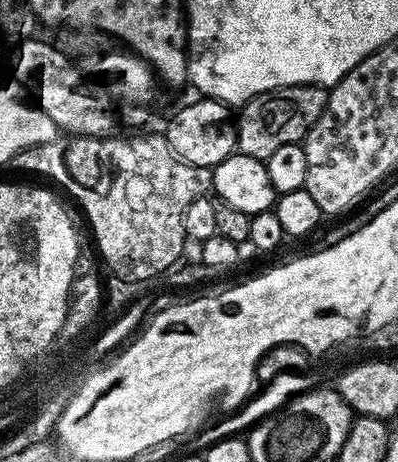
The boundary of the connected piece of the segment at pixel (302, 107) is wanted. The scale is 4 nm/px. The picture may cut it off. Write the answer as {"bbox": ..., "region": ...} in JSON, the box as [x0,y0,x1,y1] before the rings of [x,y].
{"bbox":[236,84,327,162],"region":[[[297,84],[287,88],[277,88],[252,98],[247,104],[241,105],[239,112],[242,113],[237,113],[236,116],[237,151],[243,156],[264,162],[272,154],[276,154],[280,146],[302,144],[308,130],[312,130],[320,114],[324,114],[327,95],[327,89],[317,84]]]}

